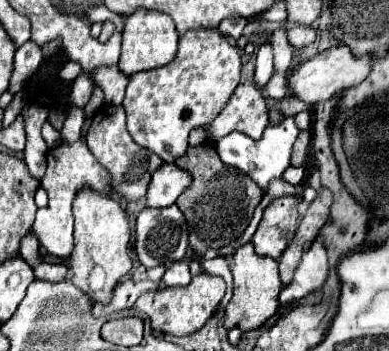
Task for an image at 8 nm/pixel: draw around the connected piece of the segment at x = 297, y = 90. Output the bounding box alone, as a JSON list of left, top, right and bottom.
[290,45,372,105]

